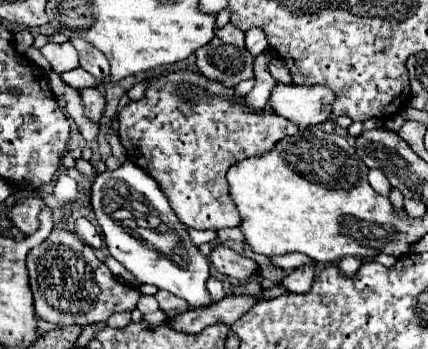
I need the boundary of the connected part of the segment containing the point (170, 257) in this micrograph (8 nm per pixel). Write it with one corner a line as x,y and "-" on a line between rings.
125,160
117,170
99,174
93,184
91,208
105,236
107,250
139,280
139,284
153,284
187,300
187,304
195,308
211,304
205,288
209,258
193,244
187,226
181,224
167,196
145,170

